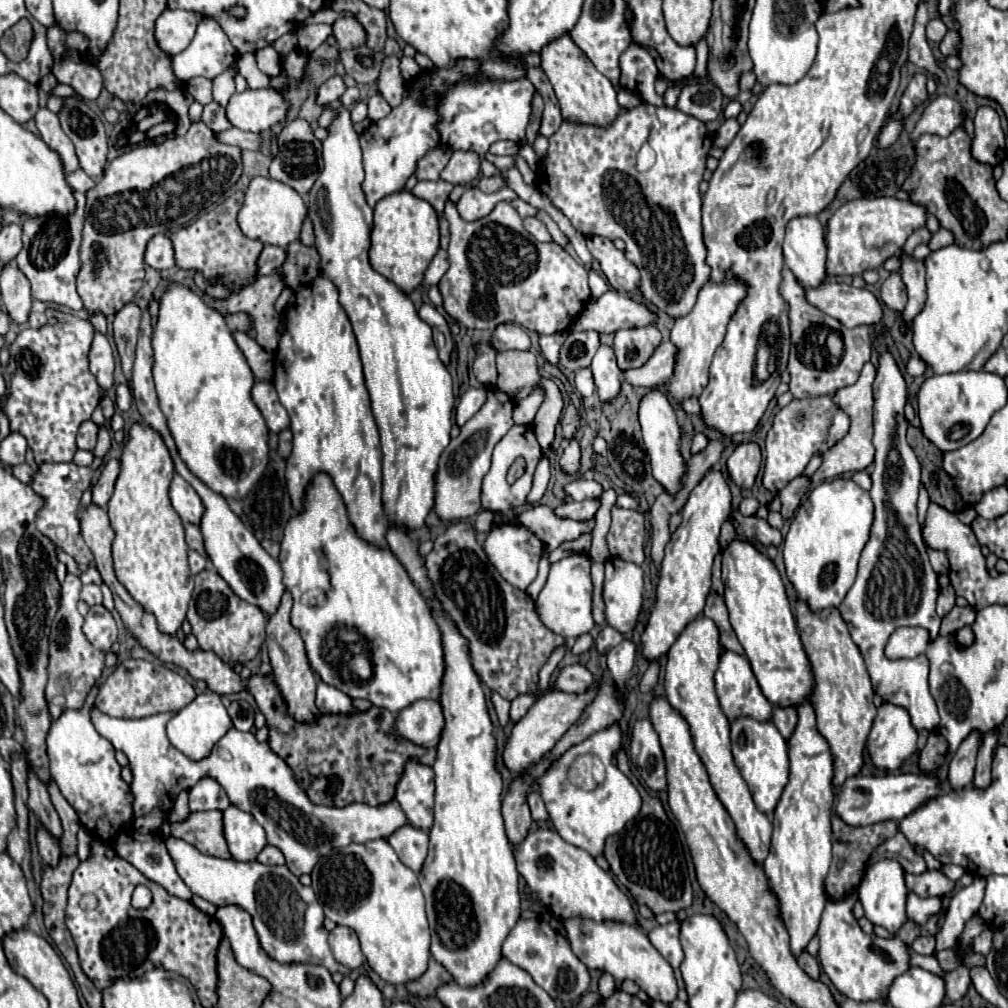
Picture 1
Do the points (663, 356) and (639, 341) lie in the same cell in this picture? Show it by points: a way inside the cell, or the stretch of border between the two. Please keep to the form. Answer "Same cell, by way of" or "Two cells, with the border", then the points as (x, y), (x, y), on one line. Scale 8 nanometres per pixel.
Two cells, with the border (623, 372), (643, 367), (644, 363), (648, 362), (656, 347), (659, 347), (661, 343)

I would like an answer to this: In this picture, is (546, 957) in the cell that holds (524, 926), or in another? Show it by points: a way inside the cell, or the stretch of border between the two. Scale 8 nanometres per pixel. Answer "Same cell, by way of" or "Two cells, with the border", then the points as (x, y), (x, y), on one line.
Same cell, by way of (534, 943)

